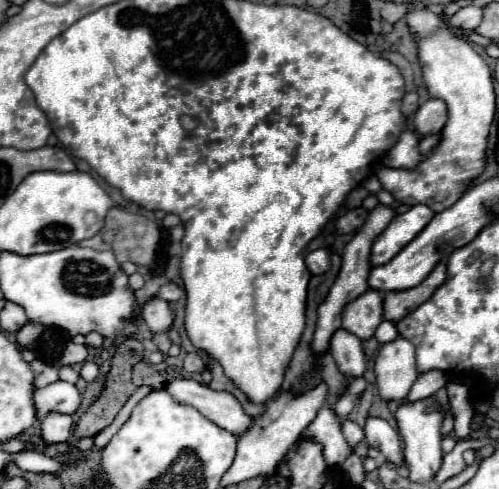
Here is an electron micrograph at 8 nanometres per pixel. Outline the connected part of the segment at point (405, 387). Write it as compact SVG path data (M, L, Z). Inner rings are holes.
M397 337L395 341L381 347L375 359L375 377L379 397L385 403L405 401L417 375L419 373L415 371L415 347L409 341Z

